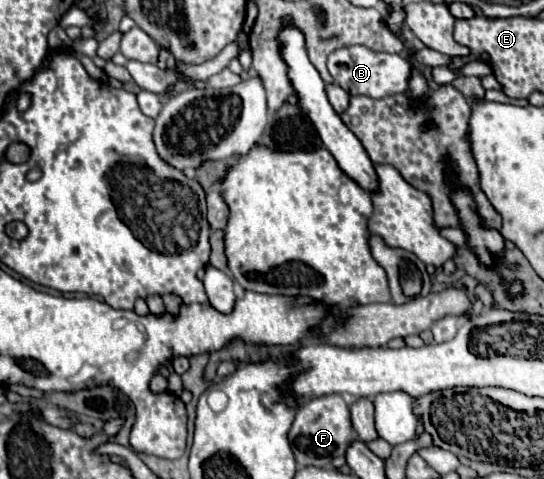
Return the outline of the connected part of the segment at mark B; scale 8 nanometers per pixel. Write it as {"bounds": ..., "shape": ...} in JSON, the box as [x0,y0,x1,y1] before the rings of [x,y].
{"bounds":[328,46,412,98],"shape":[[[364,46],[340,48],[328,56],[328,72],[332,74],[334,82],[340,84],[348,94],[364,94],[370,98],[384,98],[390,94],[400,94],[408,90],[408,82],[412,78],[412,64],[402,54],[386,54],[386,52],[372,52]]]}

